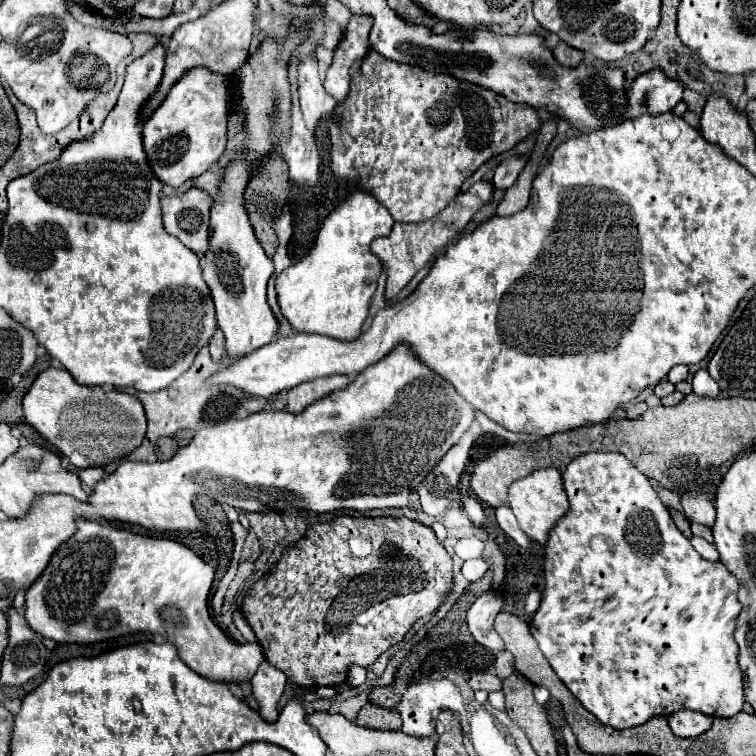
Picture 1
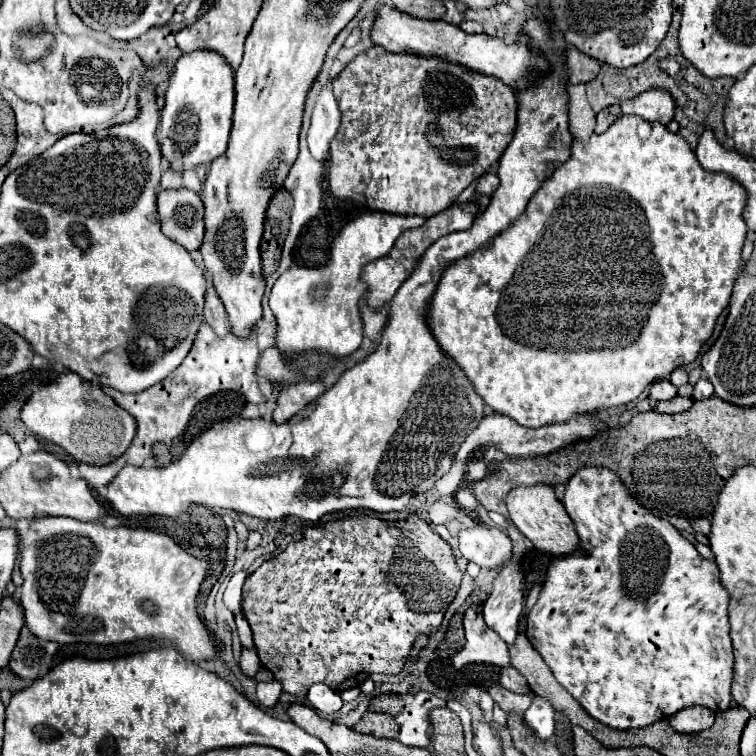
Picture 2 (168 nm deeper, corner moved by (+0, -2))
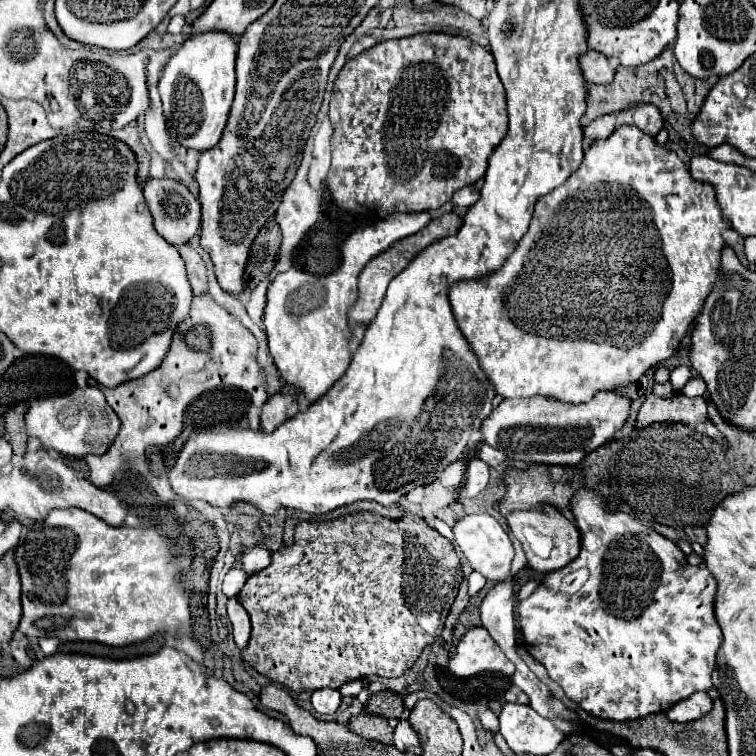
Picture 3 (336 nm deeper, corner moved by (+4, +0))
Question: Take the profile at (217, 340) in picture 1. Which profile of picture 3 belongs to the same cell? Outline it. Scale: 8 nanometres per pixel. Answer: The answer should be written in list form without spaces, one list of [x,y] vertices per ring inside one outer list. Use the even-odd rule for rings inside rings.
[[[188,244],[178,246],[178,252],[186,262],[188,280],[190,280],[190,286],[192,286],[194,294],[202,294],[206,290],[206,266],[204,266],[204,260]]]

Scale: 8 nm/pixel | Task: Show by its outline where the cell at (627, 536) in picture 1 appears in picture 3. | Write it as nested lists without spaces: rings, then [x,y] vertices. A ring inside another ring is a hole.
[[[580,490],[576,494],[576,498],[572,498],[572,514],[578,522],[578,530],[580,530],[580,538],[582,538],[582,550],[580,550],[578,558],[574,558],[568,566],[546,574],[544,582],[526,600],[520,600],[520,604],[518,604],[518,620],[520,620],[526,650],[548,670],[550,678],[562,686],[562,690],[566,692],[566,696],[572,702],[576,702],[588,714],[606,718],[606,720],[622,722],[622,720],[636,720],[636,718],[642,718],[642,716],[654,714],[654,712],[664,712],[670,706],[674,706],[678,700],[688,698],[694,692],[700,692],[700,690],[706,692],[708,688],[712,688],[710,676],[712,676],[712,670],[716,664],[716,650],[720,648],[720,642],[722,642],[722,630],[716,622],[716,616],[712,614],[712,598],[716,592],[716,580],[712,578],[712,574],[704,566],[686,564],[682,550],[672,540],[654,532],[654,528],[644,526],[638,518],[632,518],[632,514],[624,514],[624,512],[612,514],[612,512],[604,510],[604,498],[592,490]],[[582,566],[588,566],[588,570],[590,570],[590,576],[582,584],[582,588],[572,596],[560,594],[558,586],[560,586],[562,576],[576,568],[582,568]]]

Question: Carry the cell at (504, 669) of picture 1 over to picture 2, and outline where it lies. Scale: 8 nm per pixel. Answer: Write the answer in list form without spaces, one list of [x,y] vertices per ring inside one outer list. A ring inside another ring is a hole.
[[[514,666],[500,668],[500,684],[504,688],[508,688],[510,692],[516,692],[516,694],[528,694],[530,692],[524,676]]]

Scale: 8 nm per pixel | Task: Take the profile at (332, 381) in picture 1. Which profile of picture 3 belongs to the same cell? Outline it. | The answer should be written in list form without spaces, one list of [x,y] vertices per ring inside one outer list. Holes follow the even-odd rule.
[[[280,392],[276,396],[270,396],[266,404],[262,406],[260,414],[260,426],[264,432],[274,432],[276,426],[286,422],[298,412],[298,402],[296,396],[290,392]]]

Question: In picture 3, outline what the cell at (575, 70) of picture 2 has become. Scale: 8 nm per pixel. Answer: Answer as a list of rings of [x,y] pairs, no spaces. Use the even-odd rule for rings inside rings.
[[[592,50],[580,58],[580,66],[586,82],[594,82],[594,84],[610,84],[616,74],[616,68],[610,66],[608,58]]]

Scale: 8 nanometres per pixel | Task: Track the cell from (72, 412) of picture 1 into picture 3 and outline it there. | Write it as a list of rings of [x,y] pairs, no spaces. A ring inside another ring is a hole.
[[[88,386],[86,390],[74,390],[66,396],[32,400],[26,412],[28,436],[38,438],[44,450],[56,450],[64,456],[74,458],[84,458],[88,454],[104,454],[114,442],[118,430],[120,420],[96,386]]]

